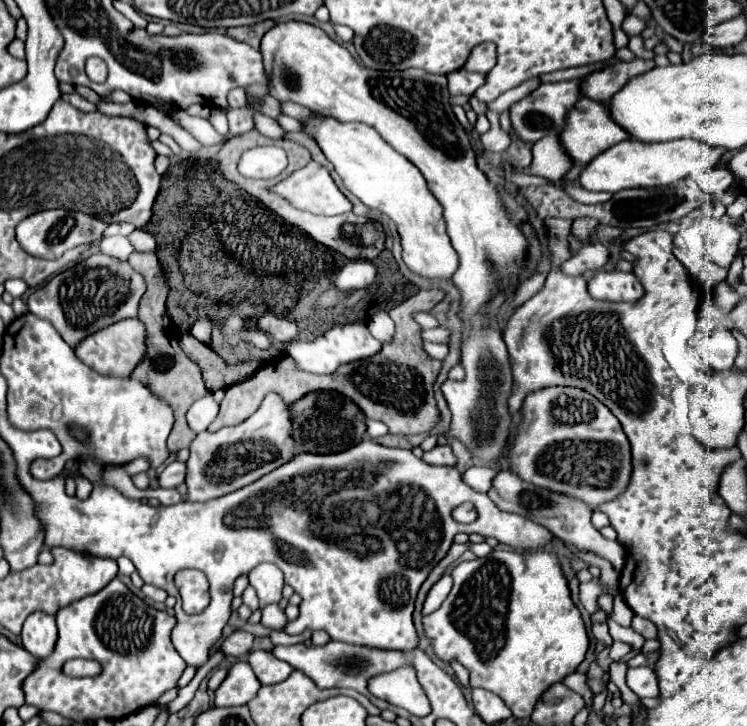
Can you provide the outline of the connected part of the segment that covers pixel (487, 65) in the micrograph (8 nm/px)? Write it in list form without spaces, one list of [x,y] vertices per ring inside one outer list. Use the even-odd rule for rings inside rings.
[[[483,42],[483,44],[479,44],[479,50],[471,52],[471,56],[467,58],[467,64],[463,68],[469,70],[469,72],[487,74],[487,72],[493,70],[495,64],[497,64],[495,46],[491,42]]]

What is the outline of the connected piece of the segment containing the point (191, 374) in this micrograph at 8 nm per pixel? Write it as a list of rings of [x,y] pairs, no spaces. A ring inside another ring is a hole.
[[[153,252],[151,254],[131,254],[127,258],[127,262],[131,264],[131,268],[137,268],[137,272],[147,280],[147,292],[143,294],[143,300],[139,304],[139,320],[145,324],[145,330],[147,330],[147,350],[145,350],[145,358],[139,362],[139,366],[135,368],[131,378],[141,380],[141,384],[145,384],[155,396],[159,396],[161,400],[165,400],[173,408],[175,424],[173,424],[173,430],[169,434],[167,446],[169,446],[169,452],[175,454],[181,448],[187,448],[191,444],[191,440],[195,438],[195,432],[189,428],[185,414],[197,398],[203,398],[205,382],[201,376],[201,368],[191,358],[185,356],[185,352],[179,346],[179,340],[175,340],[175,336],[171,332],[171,320],[165,312],[167,288],[155,288],[153,286],[153,278],[155,278],[155,272],[159,268],[157,256]]]

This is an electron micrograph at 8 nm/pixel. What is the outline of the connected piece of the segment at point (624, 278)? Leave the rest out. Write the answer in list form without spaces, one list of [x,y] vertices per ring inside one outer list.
[[[597,272],[587,280],[587,290],[595,300],[633,302],[643,296],[643,286],[631,272]]]

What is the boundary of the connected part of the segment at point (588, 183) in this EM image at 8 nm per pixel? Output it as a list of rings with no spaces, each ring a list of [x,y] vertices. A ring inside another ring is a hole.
[[[623,140],[599,156],[595,156],[579,174],[579,186],[589,192],[619,192],[625,188],[653,188],[665,186],[675,180],[681,180],[689,174],[705,172],[717,166],[723,148],[711,148],[707,144],[699,144],[697,140],[671,140],[671,142],[655,142],[645,144],[637,140]]]

